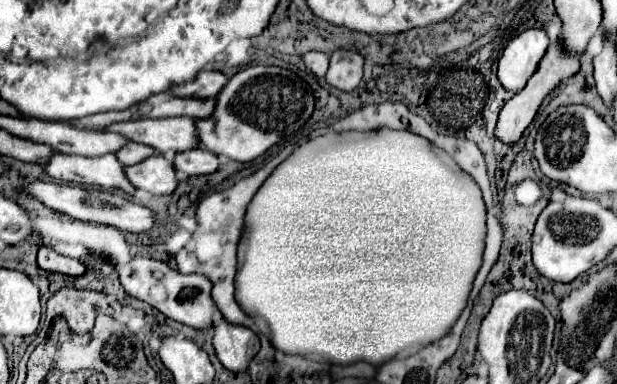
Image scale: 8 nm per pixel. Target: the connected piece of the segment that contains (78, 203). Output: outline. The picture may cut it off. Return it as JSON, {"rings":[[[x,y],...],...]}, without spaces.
{"rings":[[[31,182],[31,184],[23,184],[19,188],[21,192],[27,192],[29,196],[33,196],[35,200],[43,202],[45,206],[49,206],[55,212],[67,214],[73,220],[81,220],[81,222],[93,222],[93,224],[103,224],[103,226],[113,226],[125,232],[147,232],[155,226],[157,216],[153,210],[149,210],[147,206],[135,204],[119,194],[111,194],[107,190],[85,190],[81,186],[69,186],[69,184],[49,184],[49,182]]]}

